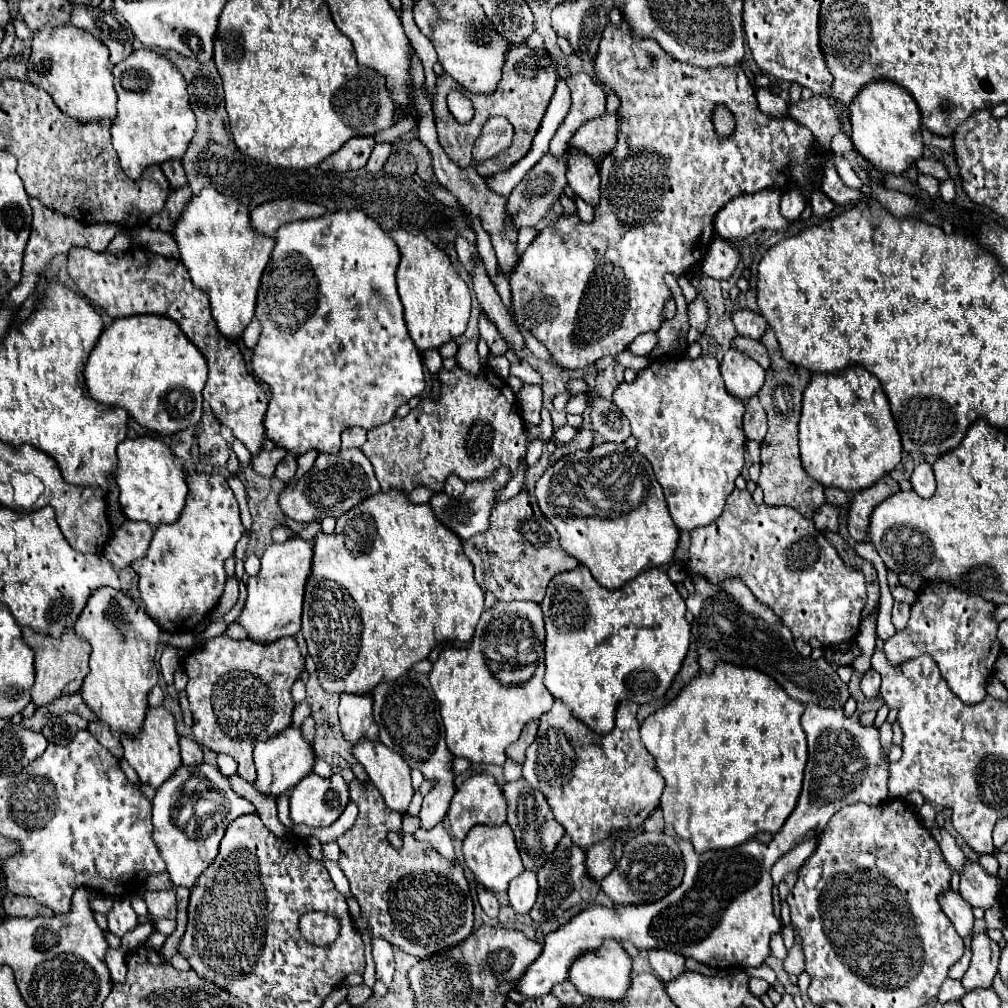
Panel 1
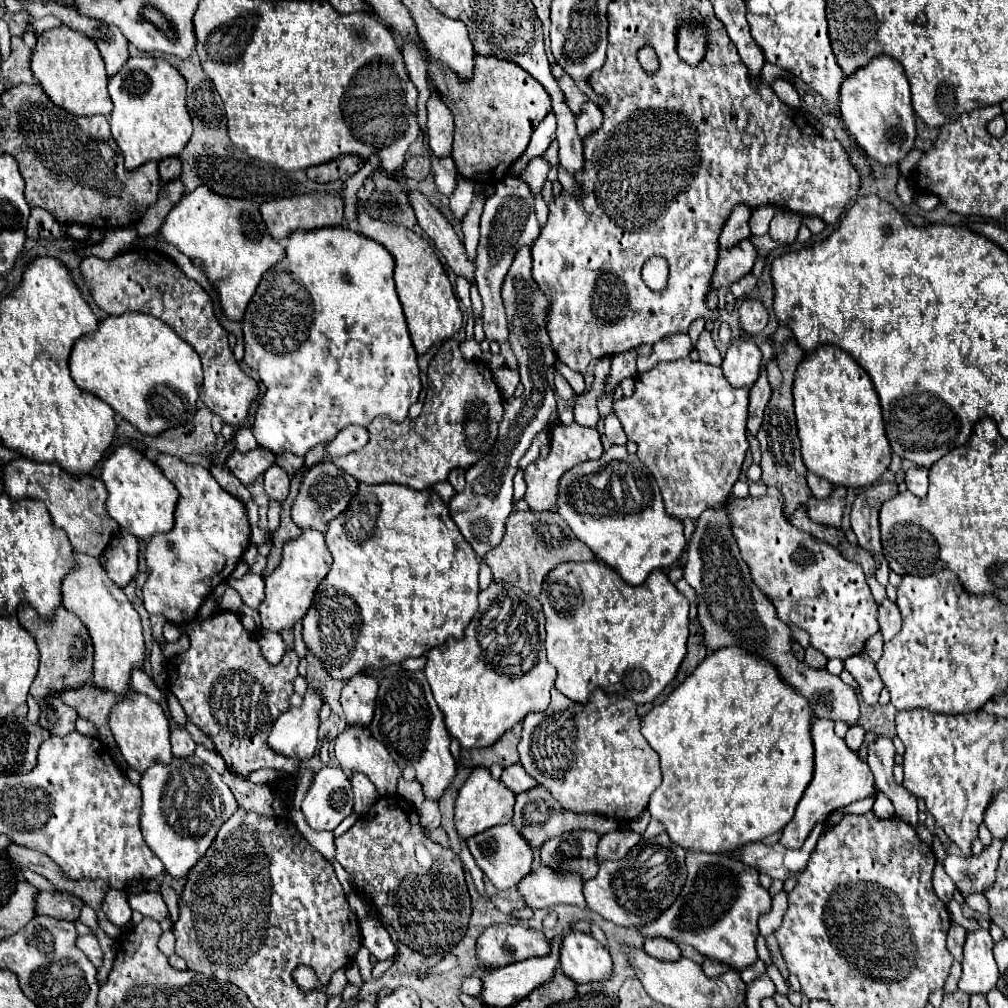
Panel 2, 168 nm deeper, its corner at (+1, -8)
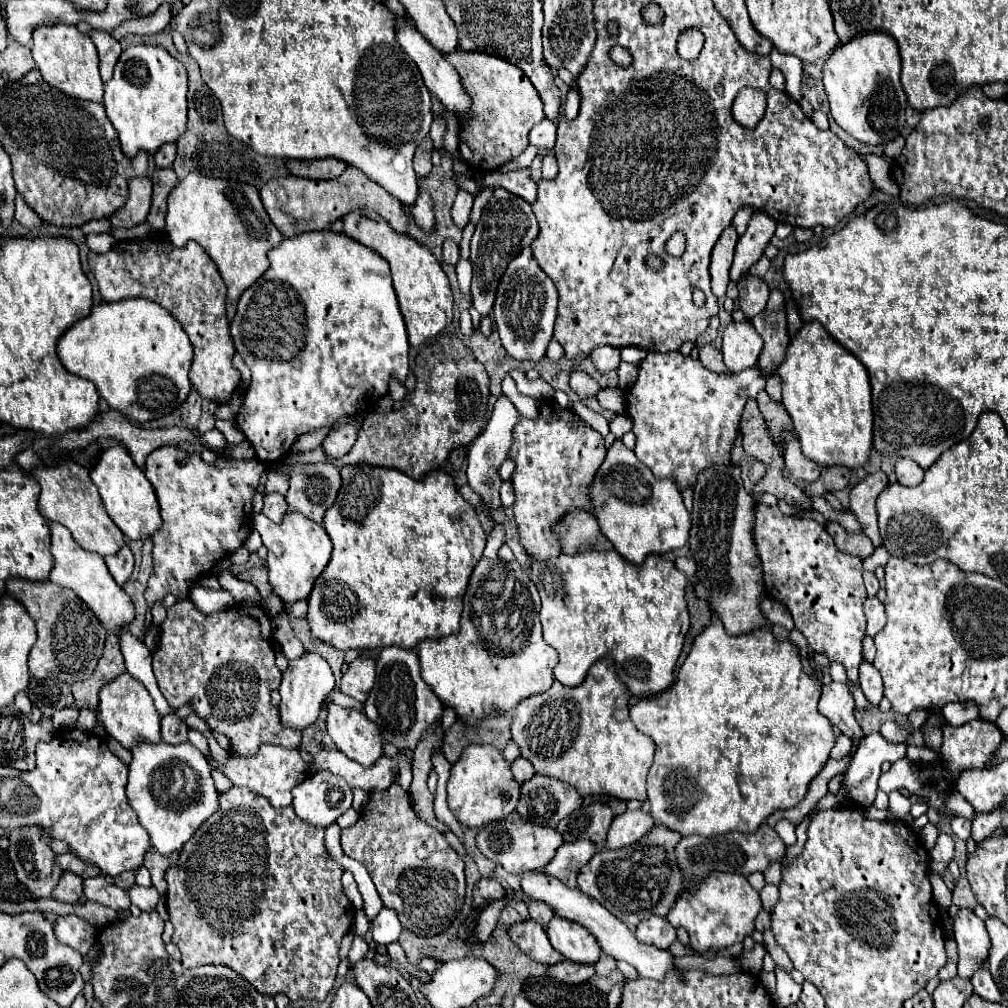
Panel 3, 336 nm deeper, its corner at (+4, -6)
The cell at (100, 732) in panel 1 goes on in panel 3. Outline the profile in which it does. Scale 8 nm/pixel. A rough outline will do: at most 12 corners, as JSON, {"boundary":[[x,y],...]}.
{"boundary":[[75,707],[53,713],[57,729],[75,729],[79,711]]}

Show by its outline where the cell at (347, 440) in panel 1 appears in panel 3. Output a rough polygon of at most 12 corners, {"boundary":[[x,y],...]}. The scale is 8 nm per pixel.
{"boundary":[[359,423],[333,429],[321,443],[329,459],[351,451]]}

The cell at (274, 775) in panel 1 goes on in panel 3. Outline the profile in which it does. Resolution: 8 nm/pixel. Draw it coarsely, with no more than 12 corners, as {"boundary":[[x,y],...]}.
{"boundary":[[319,653],[289,661],[279,693],[281,721],[313,725],[335,687]]}

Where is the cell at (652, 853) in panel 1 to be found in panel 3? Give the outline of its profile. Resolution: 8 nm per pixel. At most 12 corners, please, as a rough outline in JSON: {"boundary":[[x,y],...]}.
{"boundary":[[655,825],[603,849],[579,889],[629,927],[665,917],[683,887],[681,835]]}

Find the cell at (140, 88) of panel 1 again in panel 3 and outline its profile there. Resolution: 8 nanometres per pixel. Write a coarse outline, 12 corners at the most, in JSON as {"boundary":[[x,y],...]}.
{"boundary":[[127,47],[103,105],[123,153],[155,153],[187,125],[187,71]]}

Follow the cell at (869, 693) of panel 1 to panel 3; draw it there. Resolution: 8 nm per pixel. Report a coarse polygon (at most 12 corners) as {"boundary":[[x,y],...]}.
{"boundary":[[867,661],[859,667],[863,695],[873,705],[883,699],[879,671]]}

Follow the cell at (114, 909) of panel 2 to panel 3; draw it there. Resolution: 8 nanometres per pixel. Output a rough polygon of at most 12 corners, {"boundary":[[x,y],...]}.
{"boundary":[[103,875],[85,879],[85,897],[125,911],[127,891]]}

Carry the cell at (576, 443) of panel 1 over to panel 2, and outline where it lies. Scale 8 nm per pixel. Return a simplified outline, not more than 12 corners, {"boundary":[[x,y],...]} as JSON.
{"boundary":[[554,425],[526,467],[530,511],[550,511],[560,477],[602,455],[594,427]]}

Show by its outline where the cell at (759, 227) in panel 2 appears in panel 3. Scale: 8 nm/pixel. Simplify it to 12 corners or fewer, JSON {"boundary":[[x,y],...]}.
{"boundary":[[741,207],[733,217],[733,227],[739,235],[745,233],[751,207]]}

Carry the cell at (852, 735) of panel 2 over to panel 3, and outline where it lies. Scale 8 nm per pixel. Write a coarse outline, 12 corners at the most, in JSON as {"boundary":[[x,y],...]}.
{"boundary":[[839,735],[831,759],[843,759],[851,751],[851,739]]}

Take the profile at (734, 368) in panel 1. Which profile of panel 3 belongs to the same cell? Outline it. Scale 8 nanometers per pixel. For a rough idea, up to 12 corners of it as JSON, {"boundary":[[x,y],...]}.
{"boundary":[[751,321],[723,331],[723,361],[731,373],[753,367],[763,339]]}

